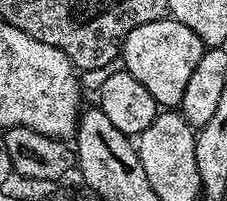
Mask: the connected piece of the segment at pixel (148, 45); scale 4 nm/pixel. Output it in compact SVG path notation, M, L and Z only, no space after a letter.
M166 17L139 25L139 29L131 29L131 33L127 33L123 44L123 67L131 73L131 77L135 77L135 81L139 81L139 85L143 85L143 89L147 89L147 93L151 93L151 97L155 97L158 105L165 109L177 109L183 101L183 89L187 89L187 81L191 73L195 73L195 65L199 65L199 57L203 57L206 49L205 42L195 37L187 25L178 19Z

